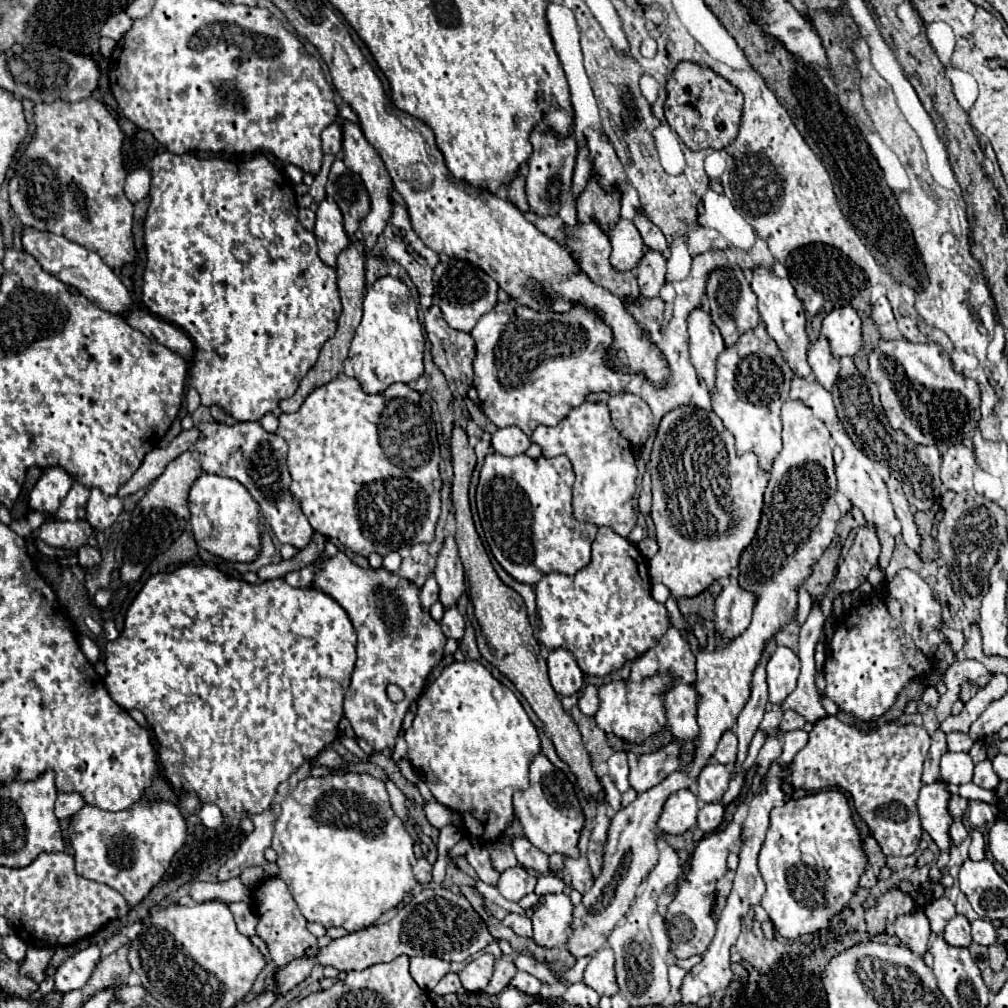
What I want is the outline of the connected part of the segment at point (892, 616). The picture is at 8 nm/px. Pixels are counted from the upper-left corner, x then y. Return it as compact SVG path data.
M900 571L894 581L888 581L888 591L884 597L874 595L868 603L856 603L852 613L838 625L832 641L826 647L826 695L842 711L856 715L858 719L870 721L880 717L888 707L892 707L896 695L910 679L922 677L932 669L936 647L944 639L944 635L936 631L936 625L940 623L940 605L936 603L930 587L914 571Z

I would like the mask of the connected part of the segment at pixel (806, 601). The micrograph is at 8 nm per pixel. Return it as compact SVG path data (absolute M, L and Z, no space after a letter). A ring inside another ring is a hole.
M800 585L800 587L798 587L798 621L800 621L800 625L802 625L802 621L808 617L812 605L814 605L814 599L812 599L810 593L806 591L806 587Z

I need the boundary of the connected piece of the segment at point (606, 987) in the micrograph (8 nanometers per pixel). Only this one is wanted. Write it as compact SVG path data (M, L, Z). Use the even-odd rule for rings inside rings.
M610 947L596 951L584 971L584 983L596 989L600 995L618 993L616 977L614 977L614 953Z

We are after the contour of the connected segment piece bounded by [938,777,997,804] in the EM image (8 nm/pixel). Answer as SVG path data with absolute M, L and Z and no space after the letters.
M939 777L938 780L943 781L943 782L946 783L946 786L947 786L947 789L948 789L949 792L958 793L960 796L962 796L962 797L964 797L964 798L966 798L968 800L980 800L980 801L986 802L988 804L995 804L996 801L997 801L997 797L996 797L996 794L995 794L994 791L989 791L989 790L982 789L981 787L975 785L973 782L964 784L964 785L961 785L961 786L956 786L956 785L952 785L950 783L944 781L941 777Z

